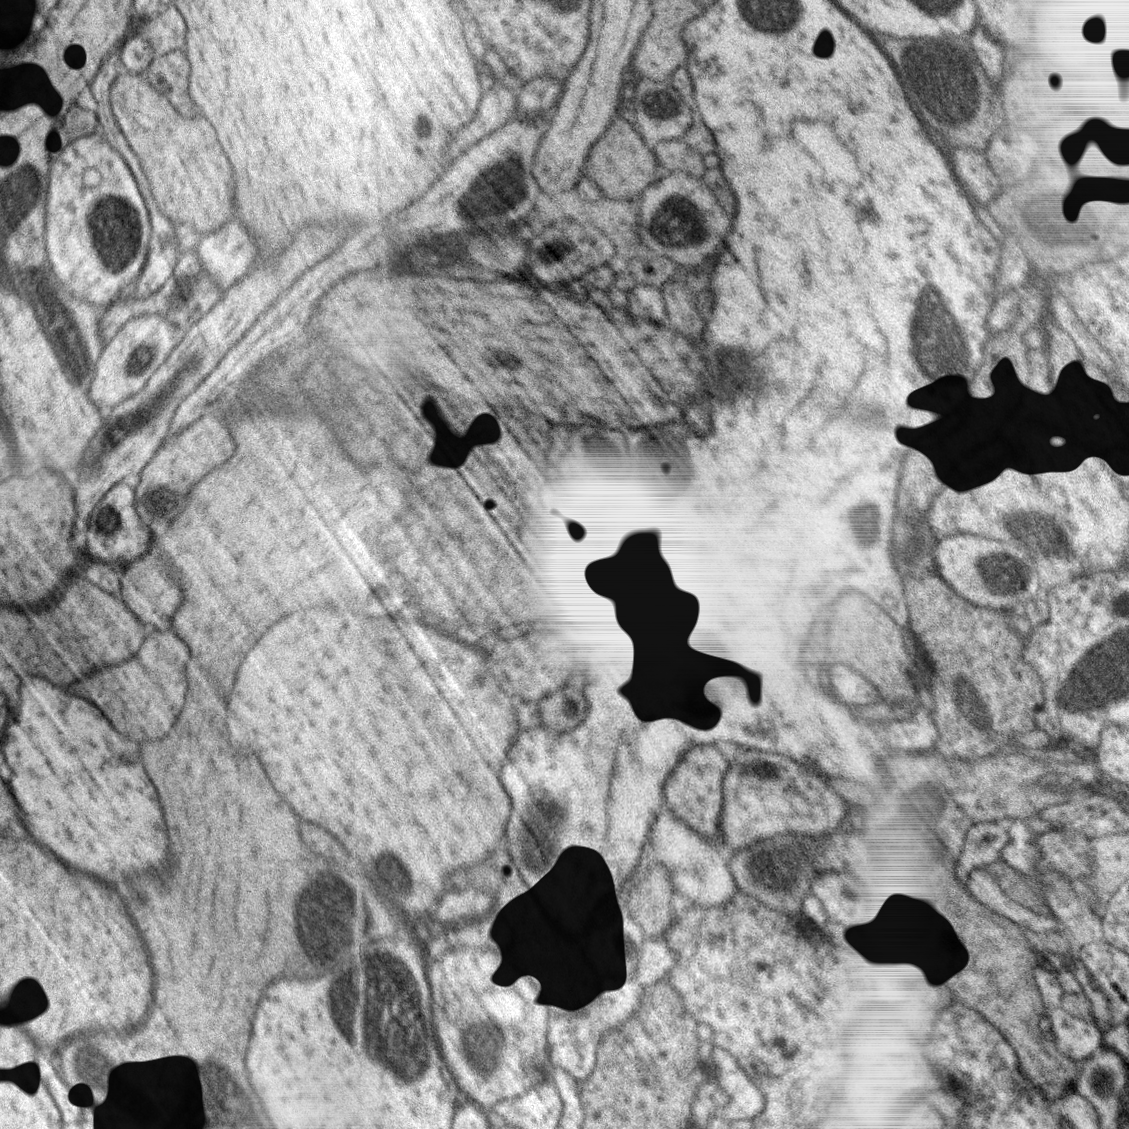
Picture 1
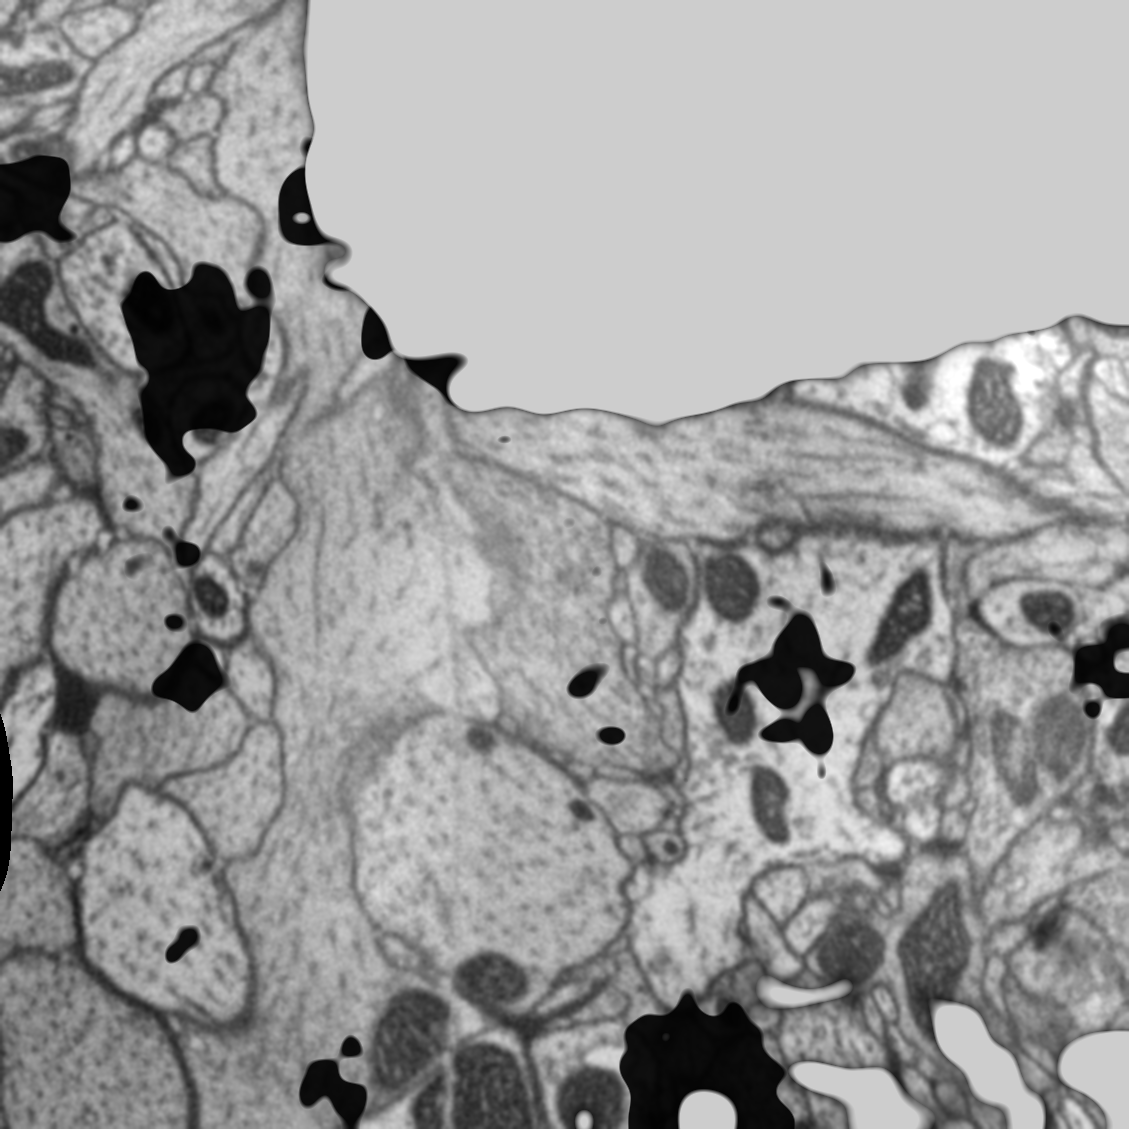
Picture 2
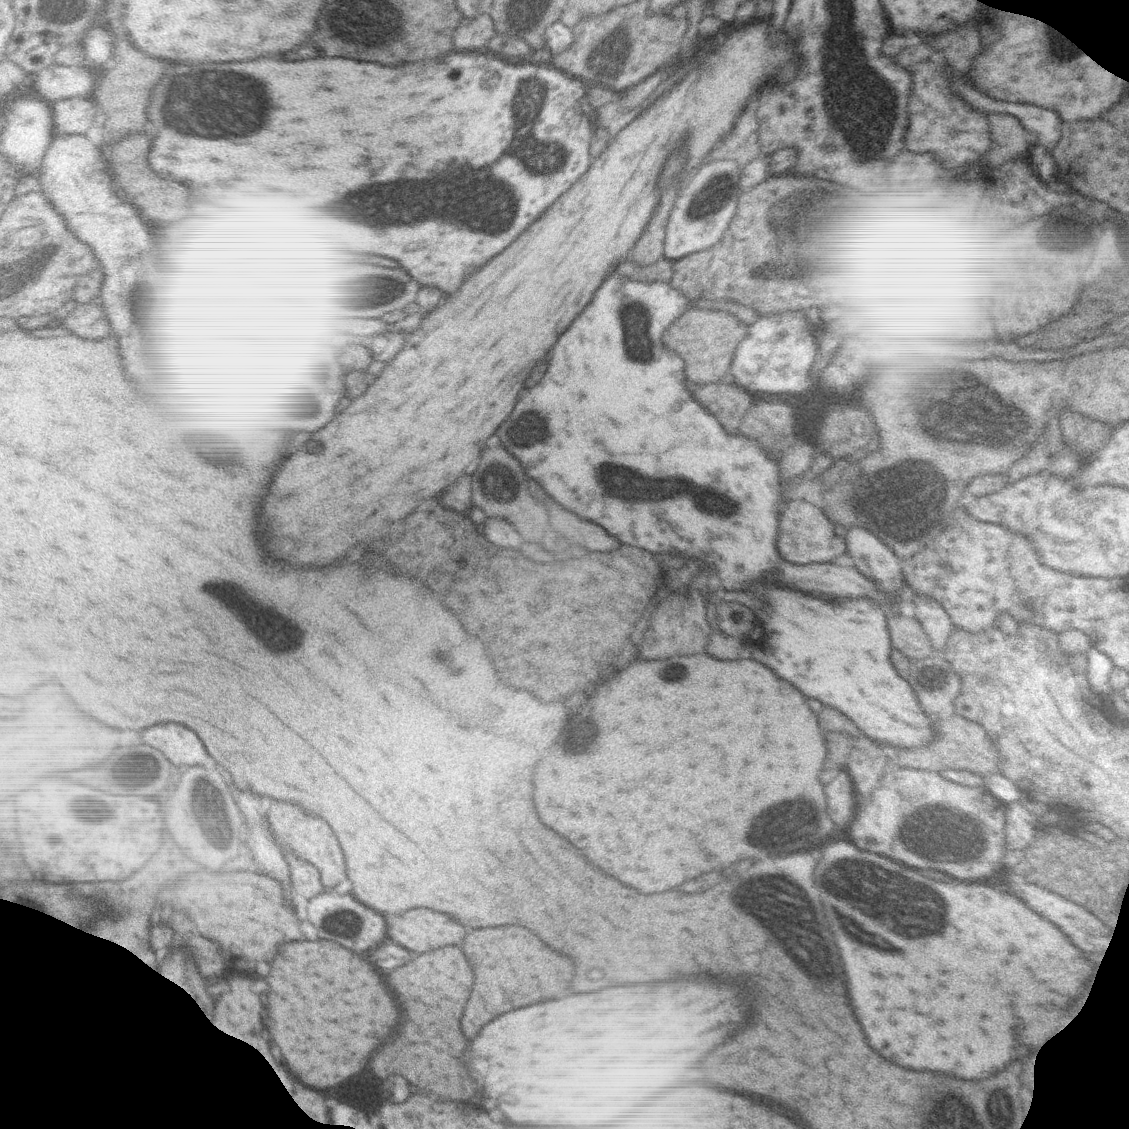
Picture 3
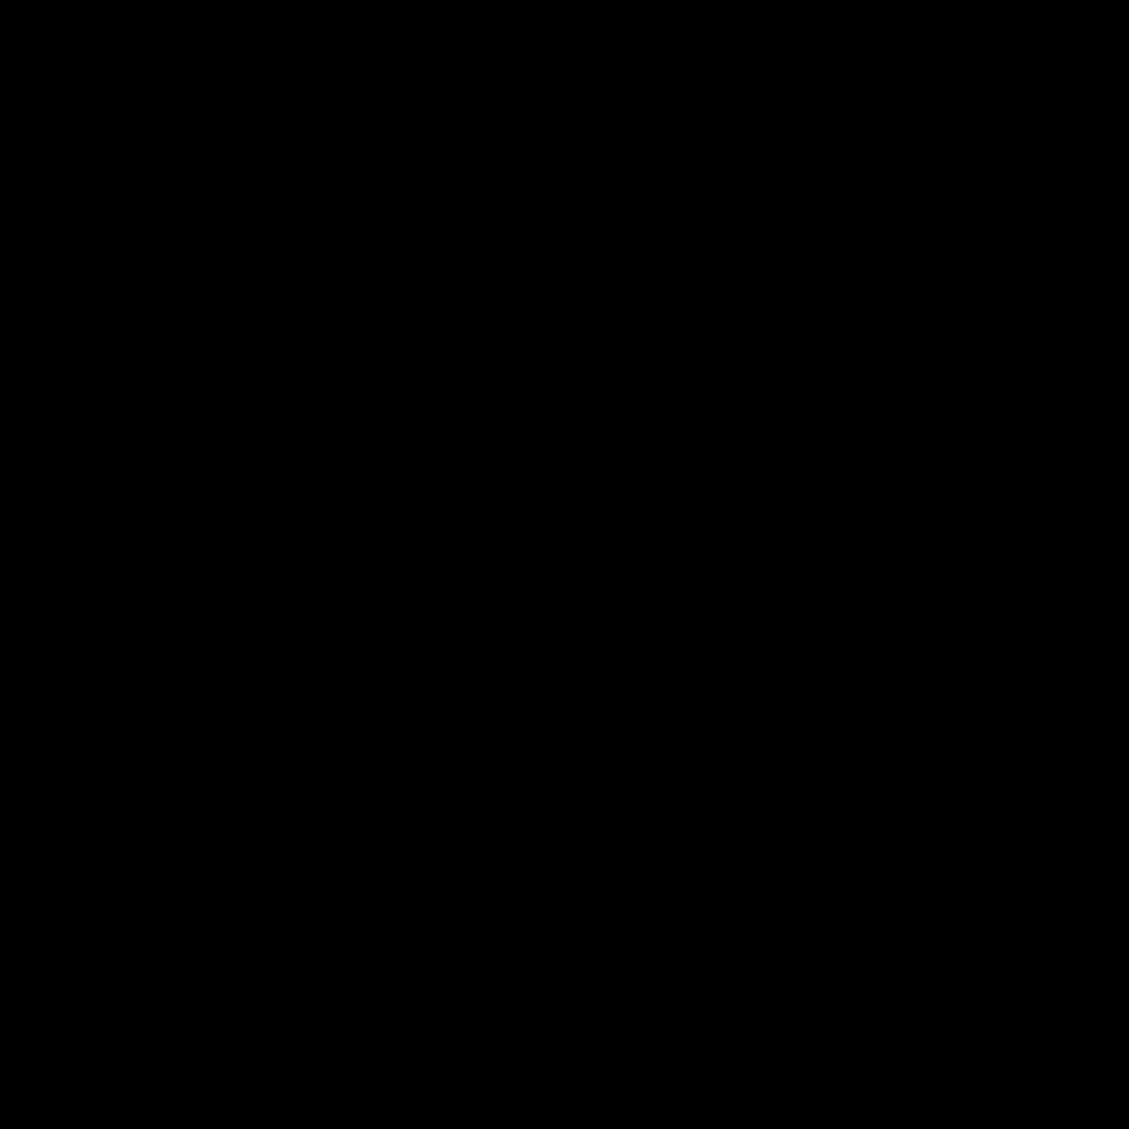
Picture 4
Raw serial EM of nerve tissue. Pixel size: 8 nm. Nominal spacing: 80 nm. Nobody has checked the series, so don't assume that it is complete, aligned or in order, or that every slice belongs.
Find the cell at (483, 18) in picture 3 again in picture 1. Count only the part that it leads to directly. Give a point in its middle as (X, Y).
(979, 179)

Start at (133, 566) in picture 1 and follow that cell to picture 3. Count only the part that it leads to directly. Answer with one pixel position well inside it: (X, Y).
(421, 931)

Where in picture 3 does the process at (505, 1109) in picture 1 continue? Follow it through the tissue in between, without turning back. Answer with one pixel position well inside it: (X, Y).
(1022, 824)

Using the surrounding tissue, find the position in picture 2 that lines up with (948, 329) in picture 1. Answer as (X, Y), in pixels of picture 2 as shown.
(1006, 405)

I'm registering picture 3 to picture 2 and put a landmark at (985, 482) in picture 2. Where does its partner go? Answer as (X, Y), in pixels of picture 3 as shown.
(595, 196)

